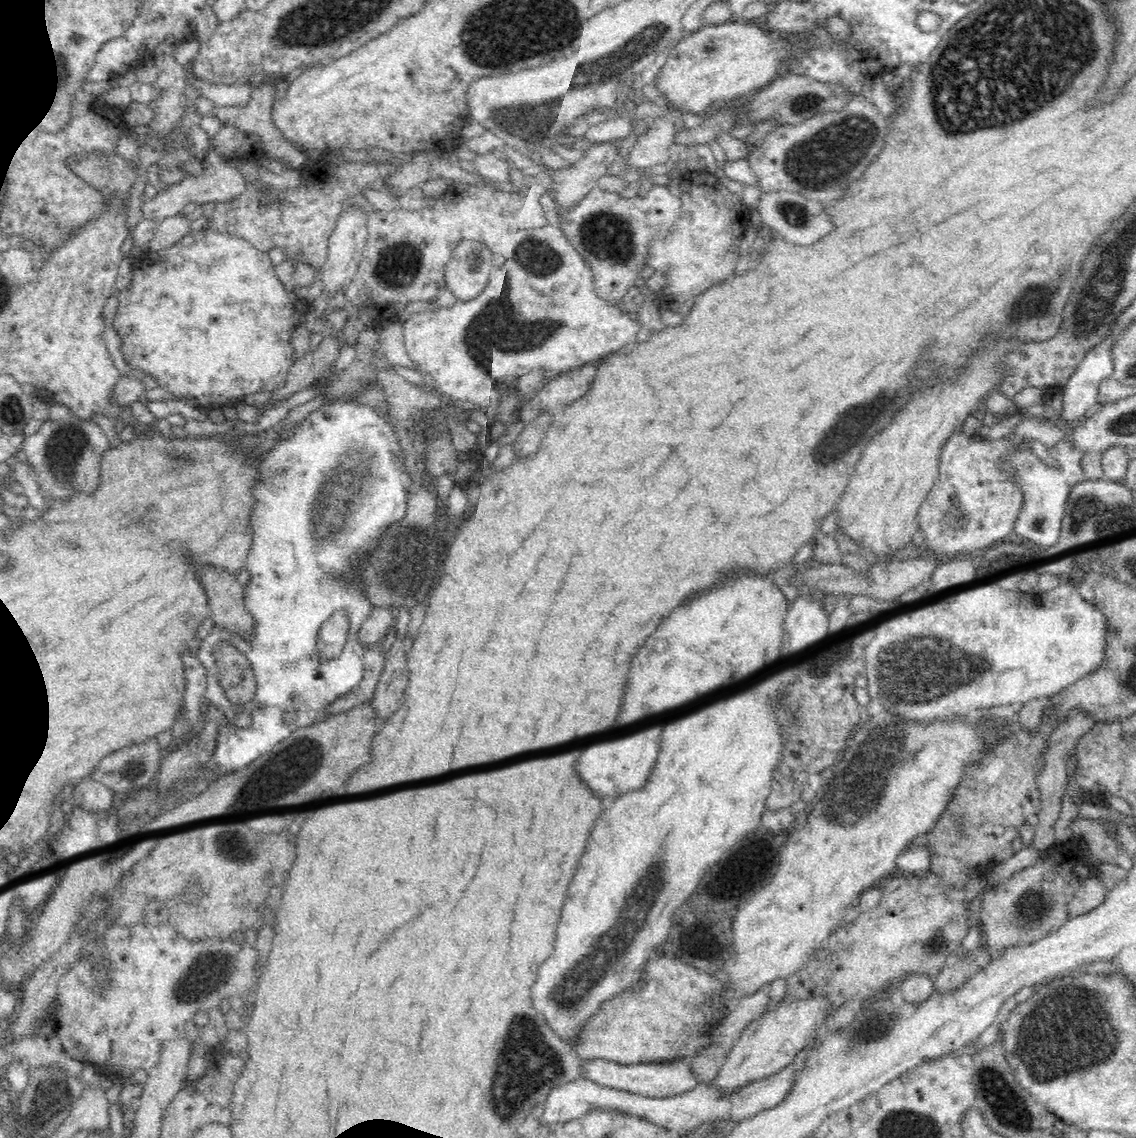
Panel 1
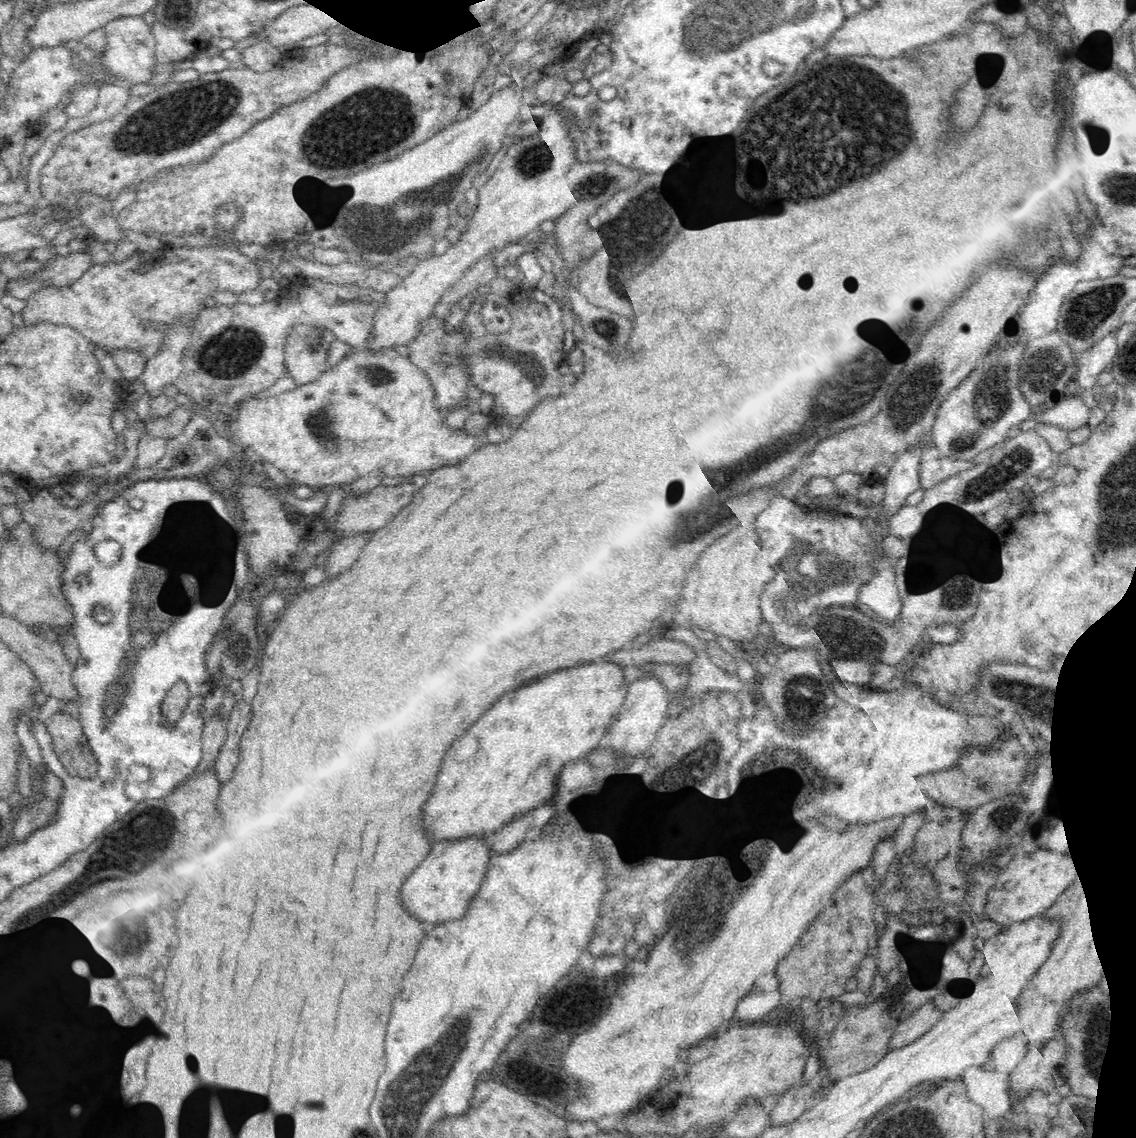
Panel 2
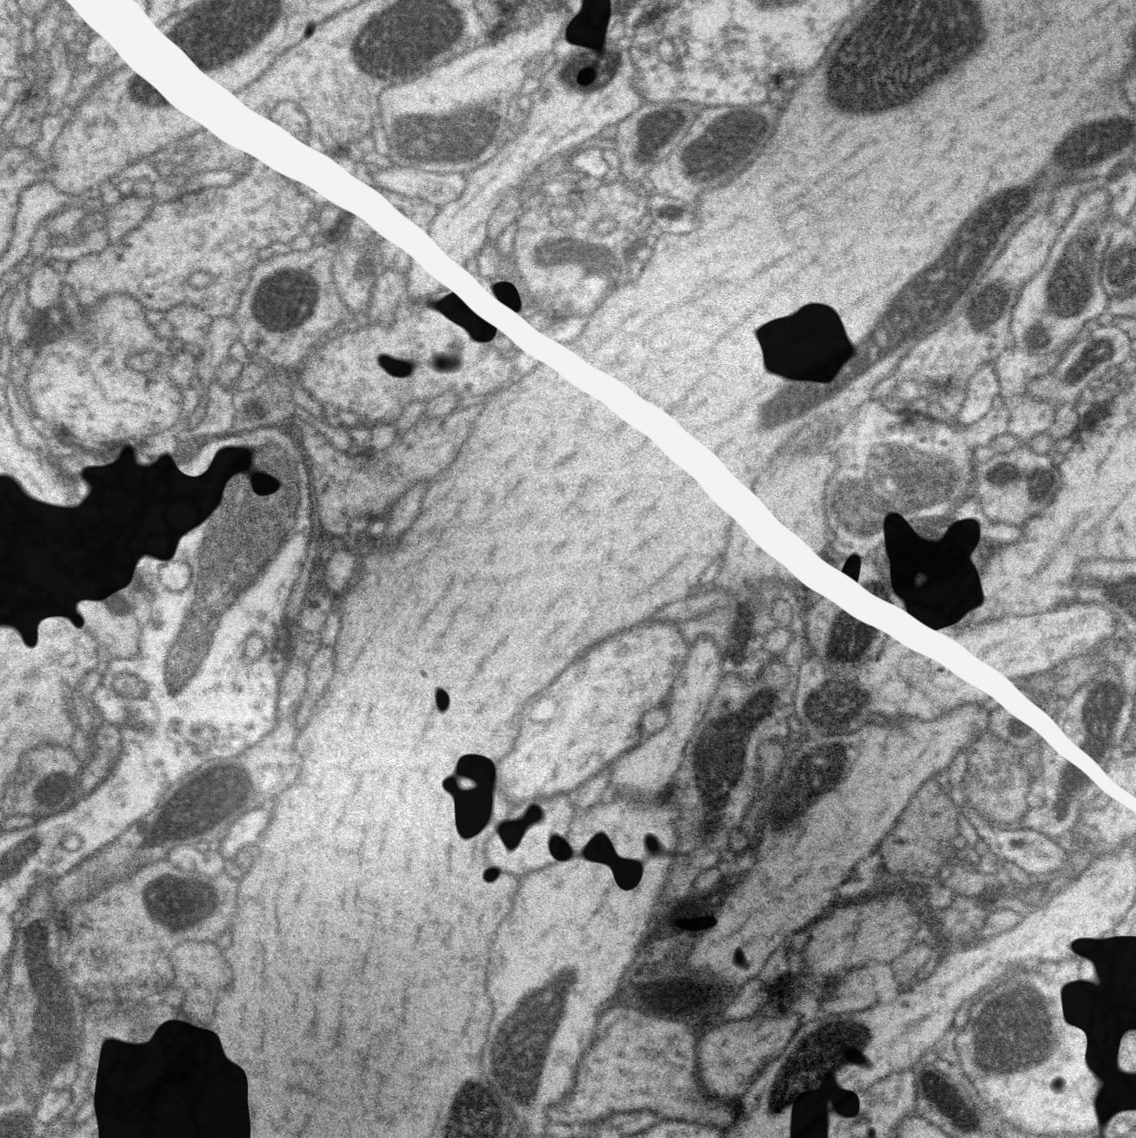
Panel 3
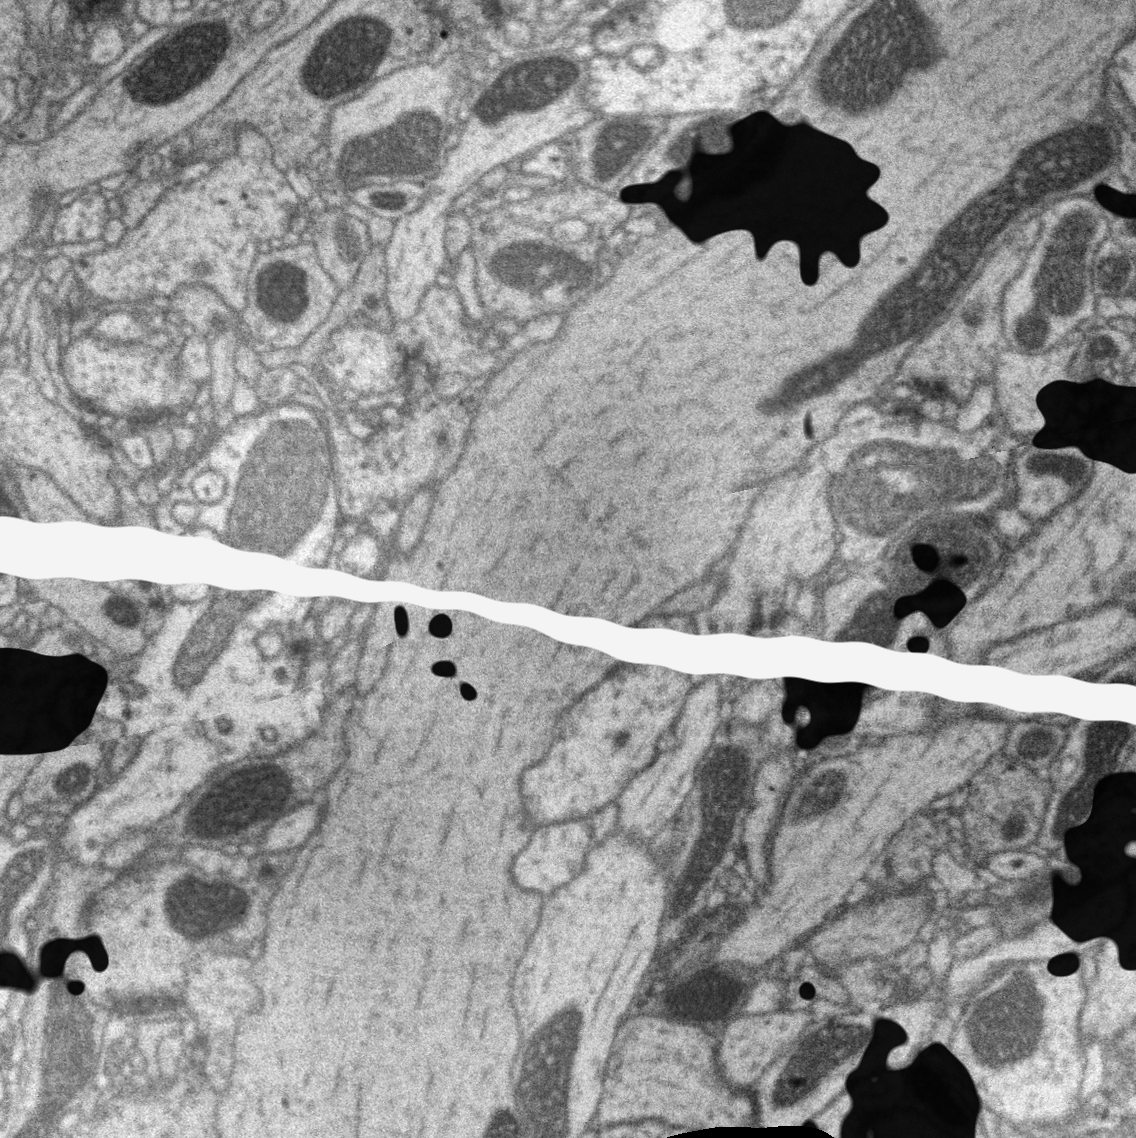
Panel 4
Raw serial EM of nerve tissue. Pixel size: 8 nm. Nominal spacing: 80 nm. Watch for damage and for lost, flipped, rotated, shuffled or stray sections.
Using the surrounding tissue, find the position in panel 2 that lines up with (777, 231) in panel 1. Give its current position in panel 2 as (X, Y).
(601, 354)

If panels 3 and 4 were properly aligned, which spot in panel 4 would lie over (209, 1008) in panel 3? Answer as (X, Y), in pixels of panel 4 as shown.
(232, 1025)

